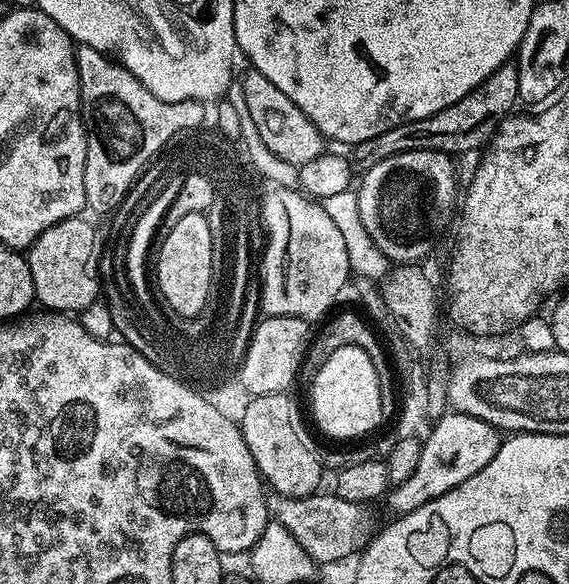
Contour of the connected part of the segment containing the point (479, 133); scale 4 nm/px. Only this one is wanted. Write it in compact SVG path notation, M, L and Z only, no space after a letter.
M504 64L492 75L488 75L488 79L480 83L480 87L464 95L464 99L452 103L452 107L444 107L444 111L436 111L436 115L428 119L400 123L400 127L388 127L388 131L382 132L381 135L372 135L372 139L356 143L348 153L351 170L358 175L367 173L369 169L376 167L376 163L413 149L436 151L447 155L470 153L478 148L481 150L490 144L500 123L515 112L514 105L519 104L519 91L517 64Z

